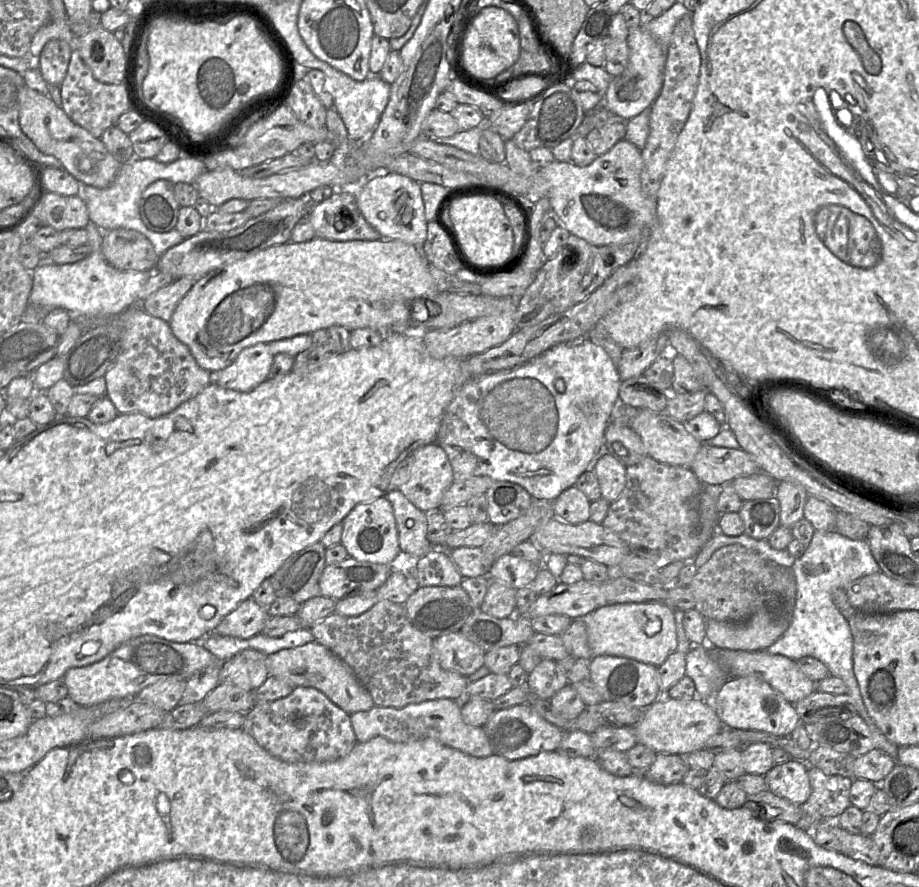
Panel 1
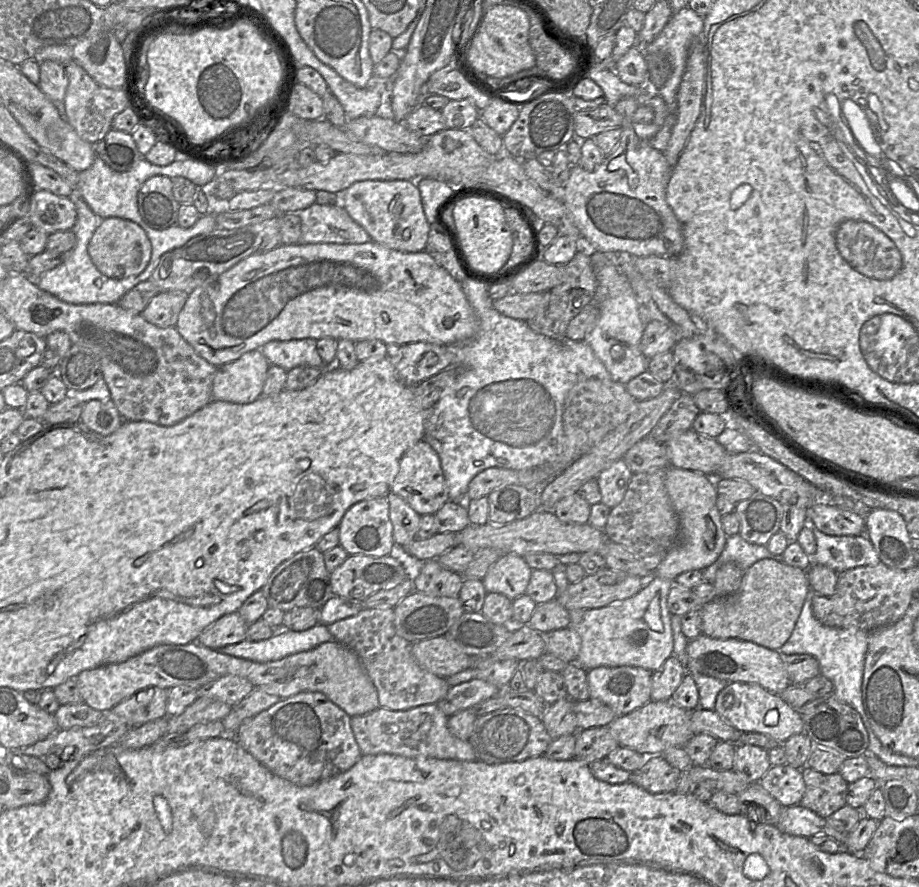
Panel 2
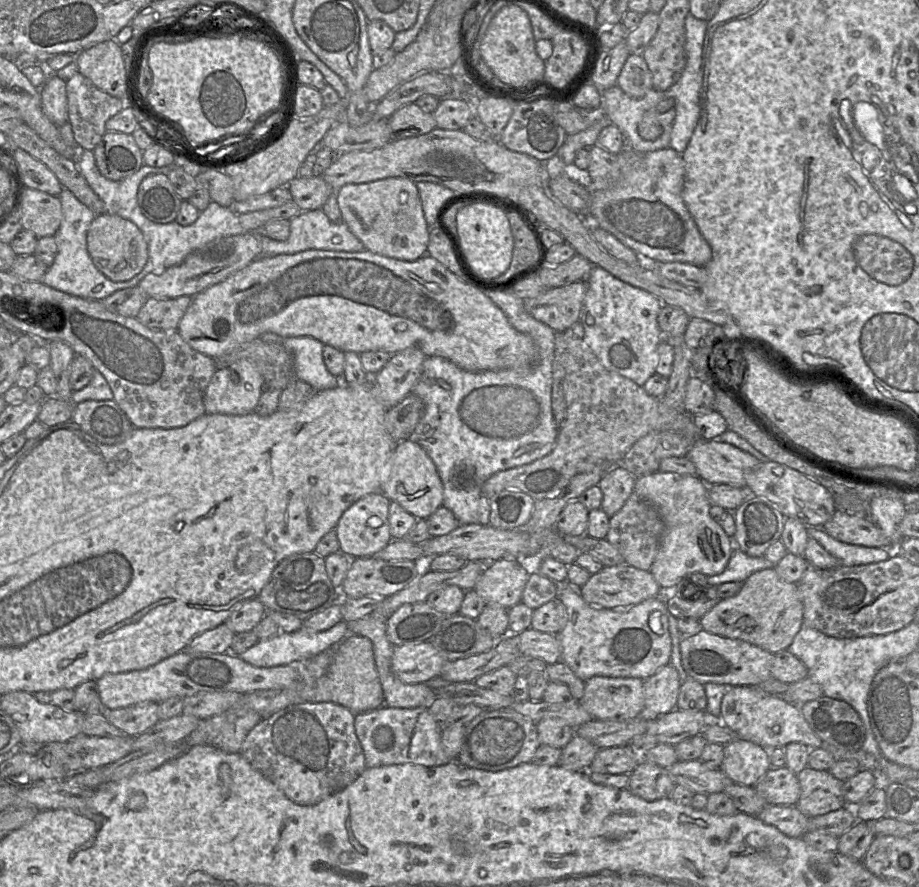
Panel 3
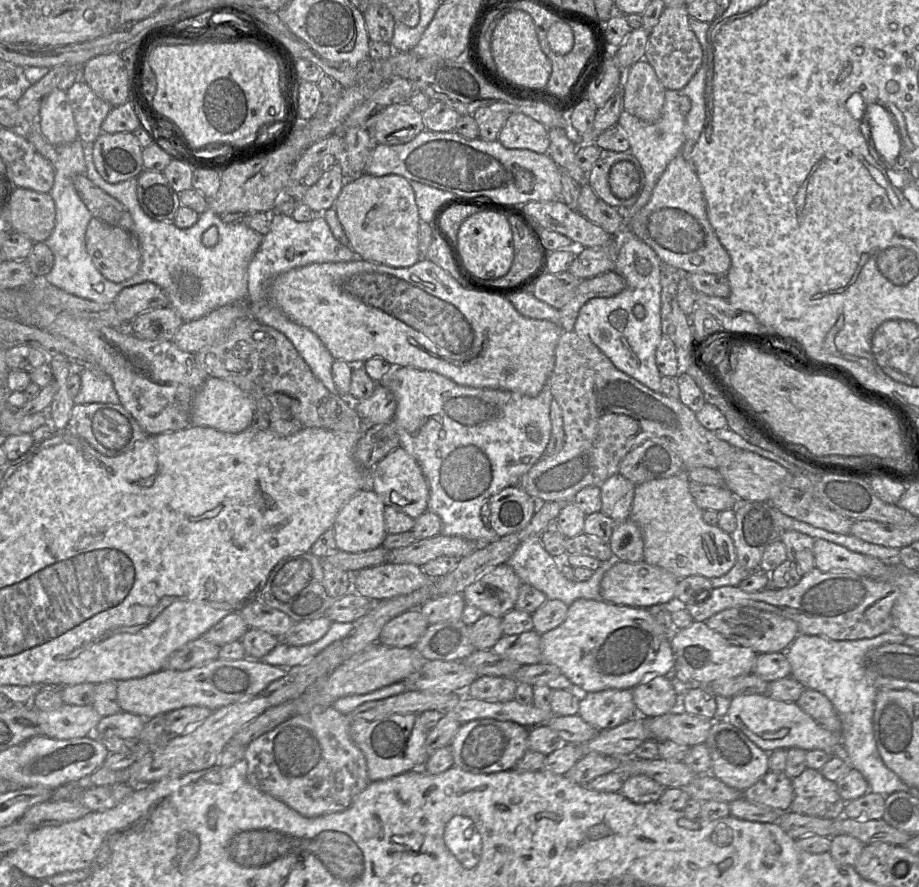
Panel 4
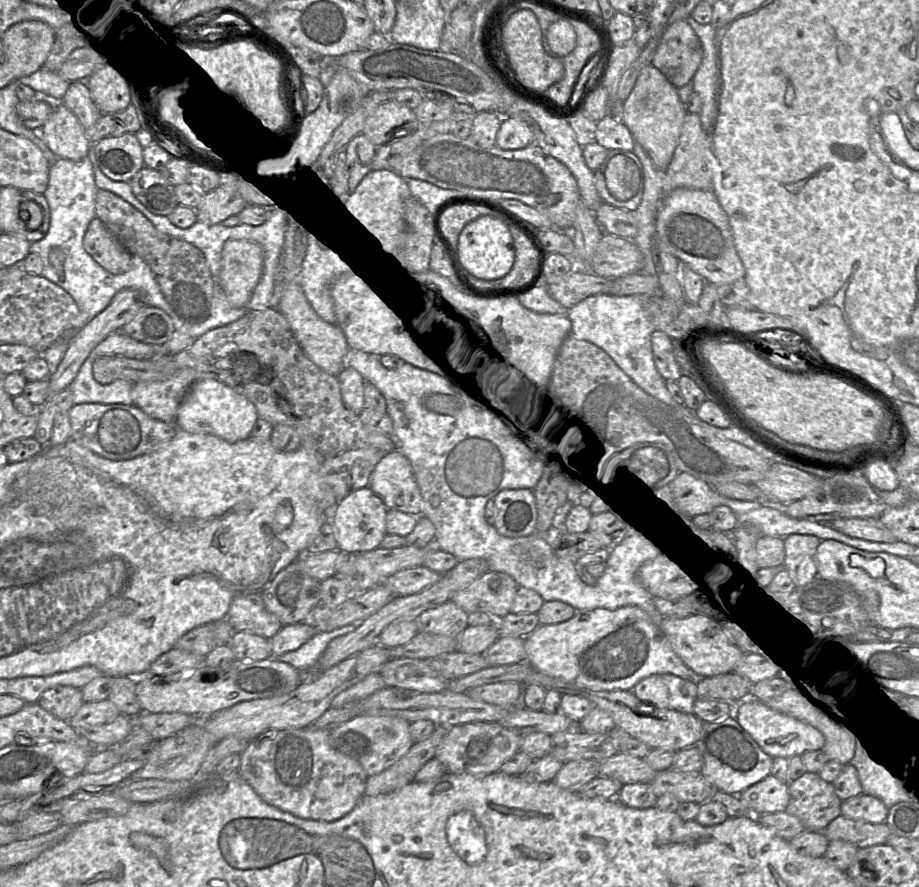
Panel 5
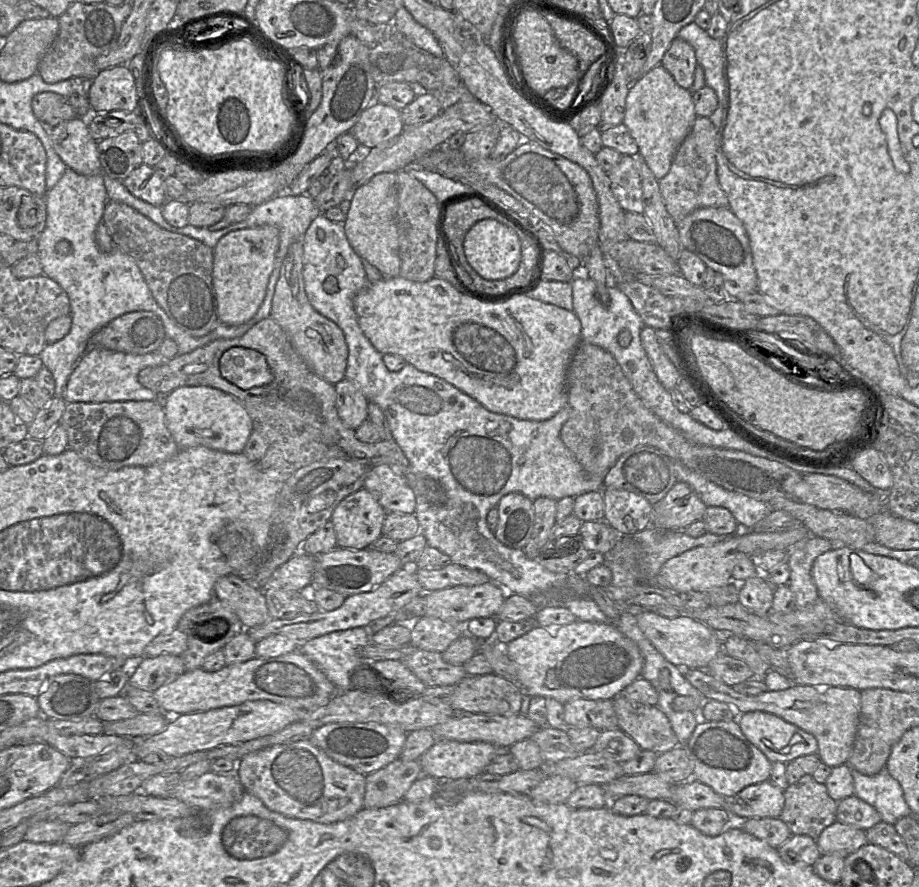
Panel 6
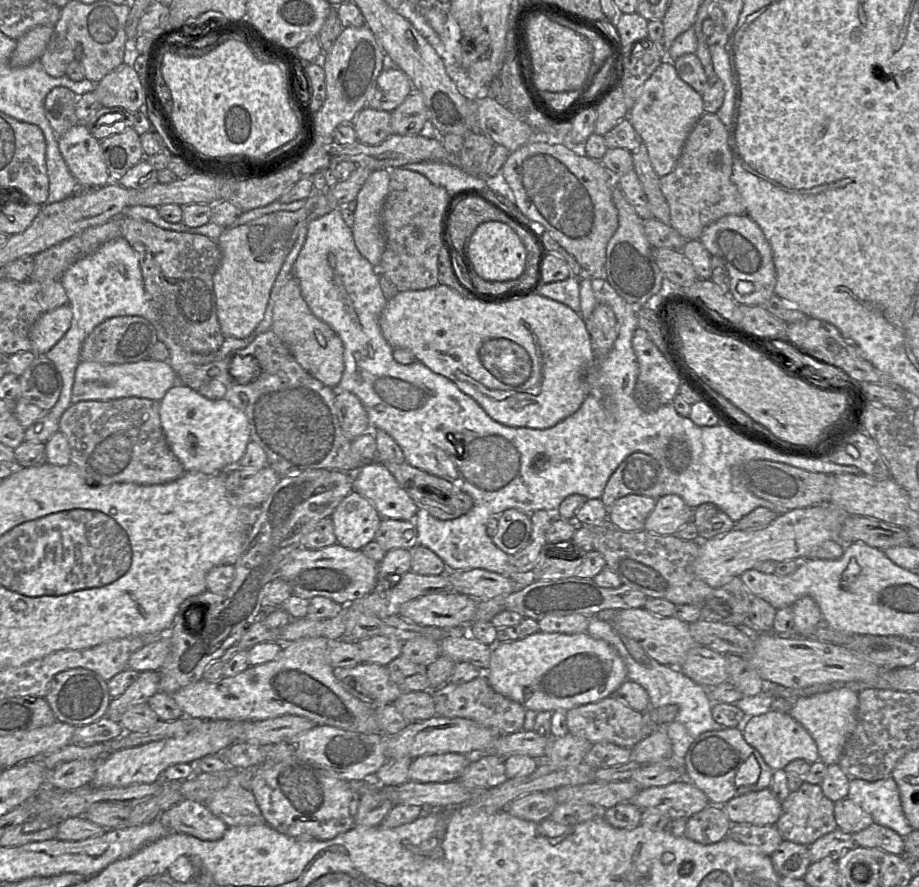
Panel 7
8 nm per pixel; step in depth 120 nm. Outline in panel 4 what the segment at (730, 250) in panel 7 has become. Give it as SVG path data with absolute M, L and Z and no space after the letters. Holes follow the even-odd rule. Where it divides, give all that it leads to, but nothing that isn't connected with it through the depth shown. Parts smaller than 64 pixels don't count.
M681 154L670 161L649 202L629 218L628 228L655 251L662 264L672 266L680 273L726 275L730 268L730 255L708 220L701 183Z

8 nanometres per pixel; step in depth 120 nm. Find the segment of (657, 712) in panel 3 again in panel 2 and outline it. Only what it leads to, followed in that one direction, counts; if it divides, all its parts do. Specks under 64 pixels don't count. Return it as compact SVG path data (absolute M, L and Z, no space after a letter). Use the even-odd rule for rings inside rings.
M672 655L652 673L651 700L671 700L673 693L687 674L686 668Z

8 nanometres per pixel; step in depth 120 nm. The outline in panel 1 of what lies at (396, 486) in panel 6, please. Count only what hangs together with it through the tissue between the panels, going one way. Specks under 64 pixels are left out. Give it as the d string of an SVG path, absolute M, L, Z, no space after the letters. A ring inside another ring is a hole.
M433 442L408 457L408 478L398 490L418 509L431 513L440 510L443 495L453 481L446 452Z

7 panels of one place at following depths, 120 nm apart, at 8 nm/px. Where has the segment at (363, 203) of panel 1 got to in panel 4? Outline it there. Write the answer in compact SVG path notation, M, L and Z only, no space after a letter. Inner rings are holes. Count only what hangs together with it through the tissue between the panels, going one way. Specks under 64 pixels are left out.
M363 173L346 179L334 209L350 241L350 248L361 259L401 268L412 266L421 259L419 210L414 190L405 177Z

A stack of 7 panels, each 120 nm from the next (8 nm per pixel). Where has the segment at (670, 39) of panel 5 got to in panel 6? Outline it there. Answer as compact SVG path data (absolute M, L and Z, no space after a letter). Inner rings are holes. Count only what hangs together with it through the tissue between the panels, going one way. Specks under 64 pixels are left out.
M678 36L664 54L661 64L684 89L690 89L698 65L694 48Z

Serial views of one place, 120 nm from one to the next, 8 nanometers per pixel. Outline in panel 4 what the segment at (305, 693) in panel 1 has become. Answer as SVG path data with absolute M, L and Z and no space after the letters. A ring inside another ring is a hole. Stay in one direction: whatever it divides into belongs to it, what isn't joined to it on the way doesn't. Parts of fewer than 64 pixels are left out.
M333 706L290 717L246 746L247 780L307 818L342 812L368 786L363 752L350 736L351 721Z

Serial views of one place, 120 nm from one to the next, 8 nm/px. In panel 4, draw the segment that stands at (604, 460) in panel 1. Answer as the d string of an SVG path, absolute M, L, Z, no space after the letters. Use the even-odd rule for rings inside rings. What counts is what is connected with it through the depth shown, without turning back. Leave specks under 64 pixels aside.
M616 473L601 486L601 512L620 523L630 518L635 486L631 481Z

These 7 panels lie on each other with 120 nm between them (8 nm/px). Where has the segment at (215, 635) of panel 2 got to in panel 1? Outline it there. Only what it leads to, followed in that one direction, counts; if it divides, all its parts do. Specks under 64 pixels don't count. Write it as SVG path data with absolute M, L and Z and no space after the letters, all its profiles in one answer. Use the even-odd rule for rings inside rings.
M249 598L241 602L234 611L227 614L213 633L241 639L251 638L261 633L269 617L267 609Z

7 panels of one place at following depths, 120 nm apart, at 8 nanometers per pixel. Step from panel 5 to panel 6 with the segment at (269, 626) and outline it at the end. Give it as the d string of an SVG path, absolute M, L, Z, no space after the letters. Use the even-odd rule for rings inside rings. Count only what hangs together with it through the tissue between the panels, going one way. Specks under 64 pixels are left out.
M226 575L216 581L214 598L238 616L244 629L263 625L271 619L262 589L236 575Z

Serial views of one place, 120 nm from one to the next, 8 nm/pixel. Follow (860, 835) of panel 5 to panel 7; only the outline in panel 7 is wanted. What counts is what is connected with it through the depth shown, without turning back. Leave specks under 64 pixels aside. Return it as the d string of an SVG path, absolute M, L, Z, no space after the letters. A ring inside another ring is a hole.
M841 829L825 834L809 846L811 862L829 858L838 861L839 858L855 846L852 835Z

